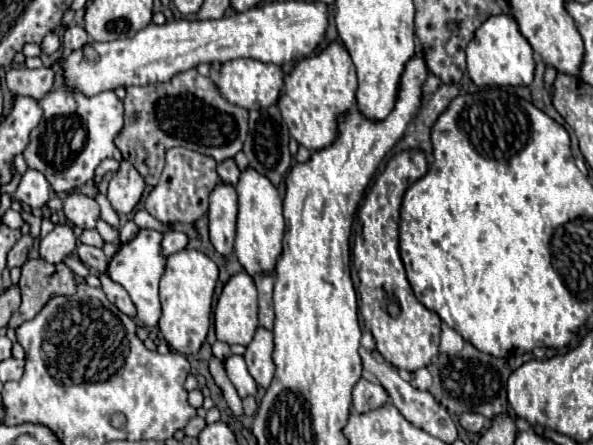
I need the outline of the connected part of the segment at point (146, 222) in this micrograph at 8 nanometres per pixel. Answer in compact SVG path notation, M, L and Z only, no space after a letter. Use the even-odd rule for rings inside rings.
M137 210L133 222L135 222L139 228L153 228L153 230L159 230L159 232L165 232L165 230L167 230L167 226L161 224L161 222L157 222L147 210Z

